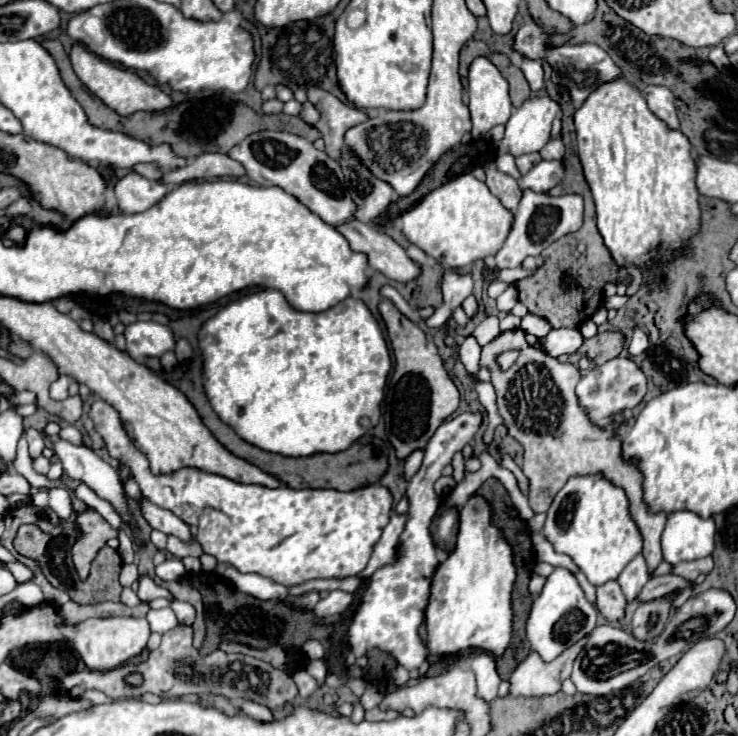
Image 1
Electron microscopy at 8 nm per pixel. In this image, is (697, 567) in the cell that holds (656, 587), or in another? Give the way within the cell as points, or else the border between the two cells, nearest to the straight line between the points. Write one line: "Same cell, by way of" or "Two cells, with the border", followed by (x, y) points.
Two cells, with the border (672, 573), (676, 576), (681, 576), (682, 578), (691, 581), (692, 585)

